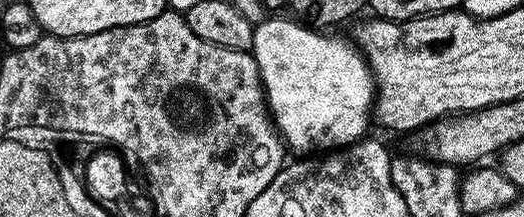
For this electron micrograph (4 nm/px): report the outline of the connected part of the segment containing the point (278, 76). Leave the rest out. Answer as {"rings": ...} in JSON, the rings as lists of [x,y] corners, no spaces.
{"rings":[[[268,16],[255,26],[250,53],[255,56],[263,81],[267,108],[288,151],[296,150],[299,156],[319,156],[351,146],[368,133],[367,125],[373,122],[377,87],[363,51],[350,37],[338,38],[335,32],[324,32],[282,16]]]}

